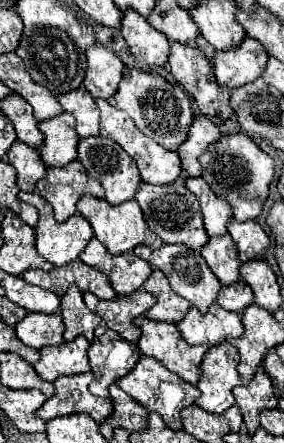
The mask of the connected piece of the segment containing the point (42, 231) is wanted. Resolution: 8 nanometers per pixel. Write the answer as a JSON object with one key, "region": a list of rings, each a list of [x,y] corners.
{"region":[[[19,192],[21,202],[31,204],[39,212],[37,222],[37,252],[55,266],[65,266],[79,258],[87,240],[93,238],[91,224],[81,214],[71,216],[67,222],[53,218],[53,208],[35,192]]]}

